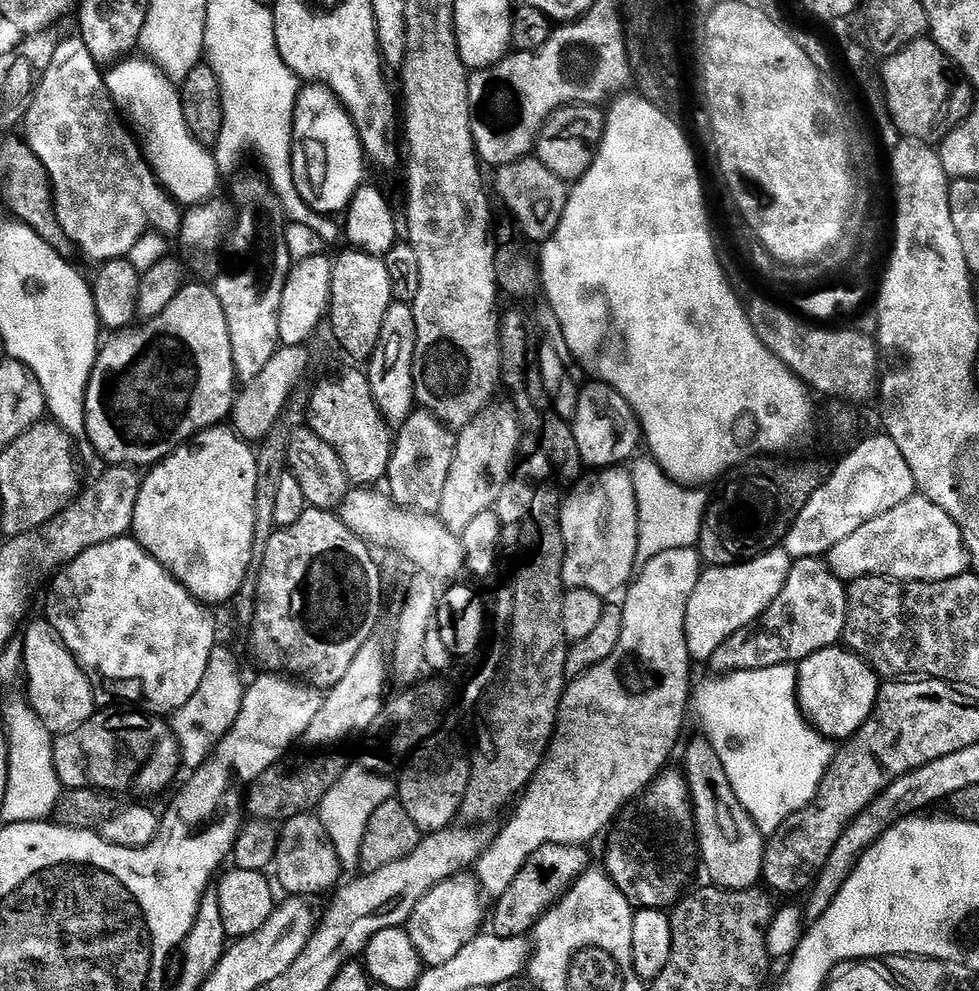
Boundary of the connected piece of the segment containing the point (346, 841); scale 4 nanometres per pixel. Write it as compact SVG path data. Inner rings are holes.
M363 766L341 771L328 786L318 805L318 815L322 826L326 826L326 834L332 839L336 853L340 859L341 869L353 870L360 867L362 854L362 838L366 834L366 826L370 822L370 814L382 806L382 802L390 802L398 792L397 785L388 781L387 775L379 772L368 771Z

